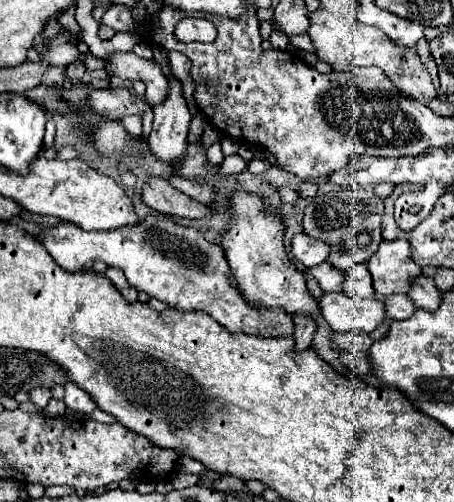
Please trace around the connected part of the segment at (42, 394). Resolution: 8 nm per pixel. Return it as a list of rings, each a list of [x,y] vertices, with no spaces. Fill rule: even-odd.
[[[39,387],[39,389],[35,389],[35,391],[31,391],[29,393],[31,395],[31,403],[35,403],[37,407],[47,407],[47,403],[51,401],[51,389],[47,389],[47,387]]]

